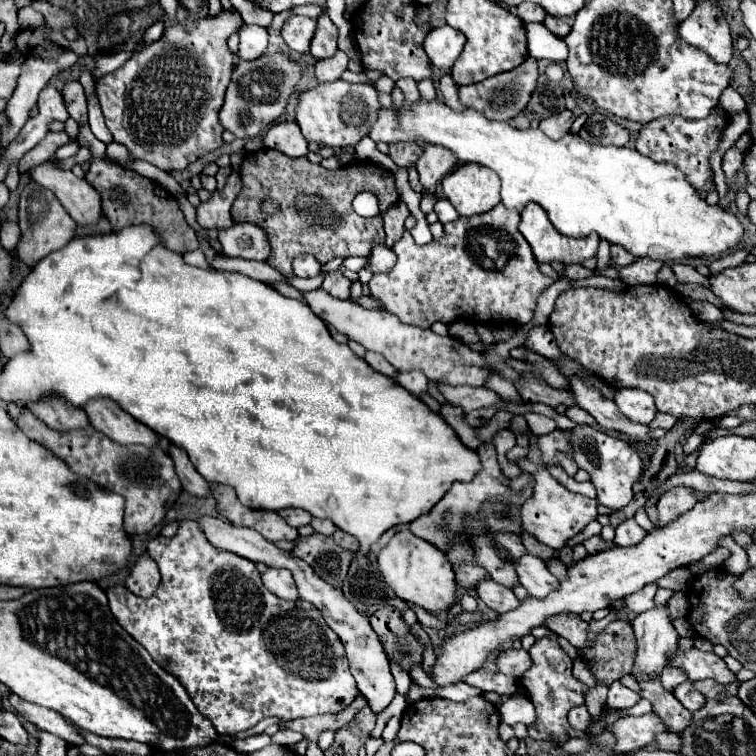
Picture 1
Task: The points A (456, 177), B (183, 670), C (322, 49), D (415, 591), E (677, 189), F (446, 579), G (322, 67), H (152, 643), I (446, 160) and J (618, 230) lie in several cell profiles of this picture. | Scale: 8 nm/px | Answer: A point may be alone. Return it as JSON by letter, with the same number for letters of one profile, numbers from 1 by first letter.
{"A":1,"B":2,"C":3,"D":4,"E":5,"F":4,"G":6,"H":2,"I":7,"J":5}

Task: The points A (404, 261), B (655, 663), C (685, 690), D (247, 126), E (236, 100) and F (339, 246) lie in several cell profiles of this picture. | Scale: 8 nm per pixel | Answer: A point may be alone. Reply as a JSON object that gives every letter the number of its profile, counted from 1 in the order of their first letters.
{"A":1,"B":2,"C":3,"D":4,"E":4,"F":5}

